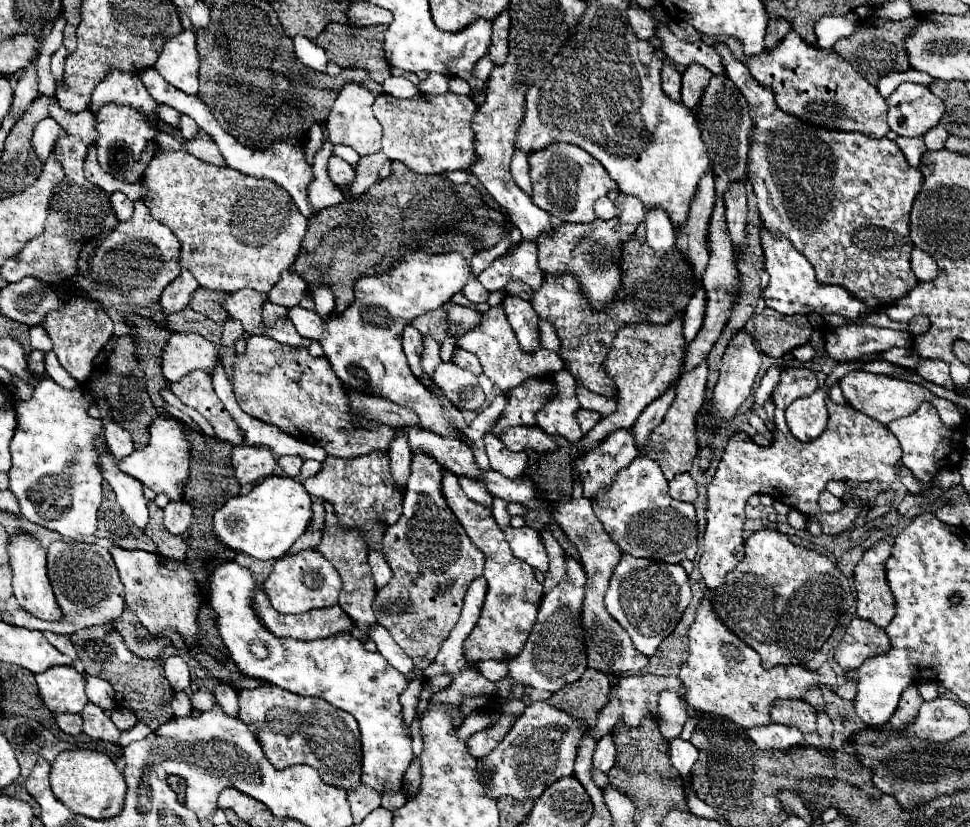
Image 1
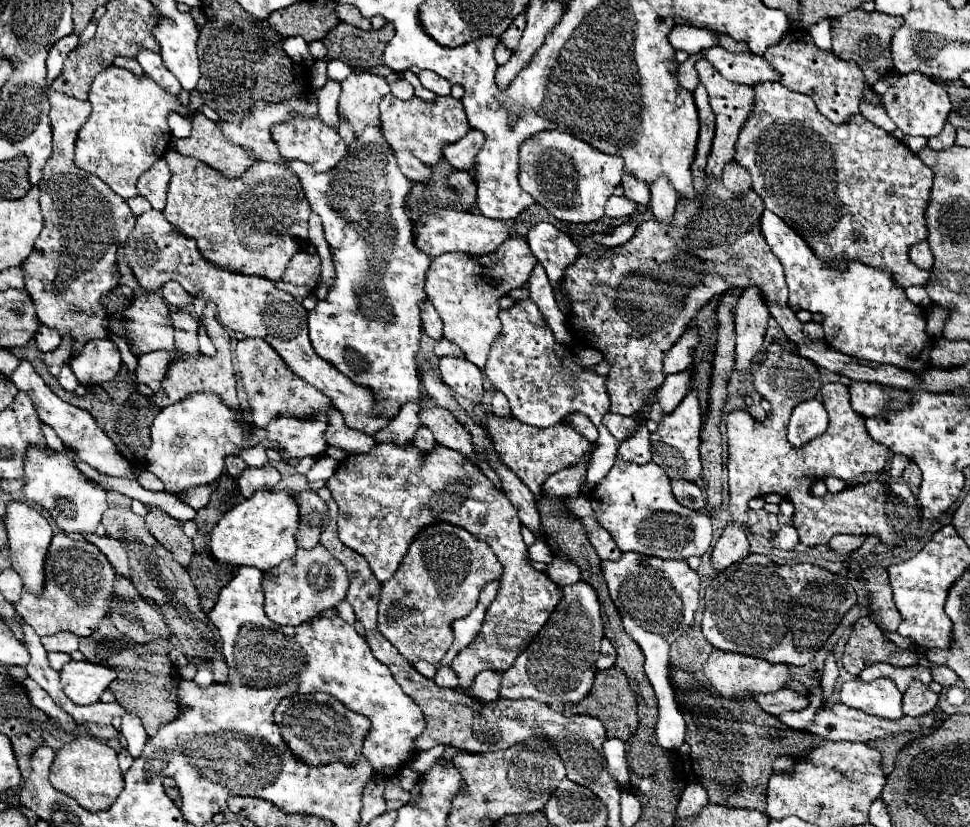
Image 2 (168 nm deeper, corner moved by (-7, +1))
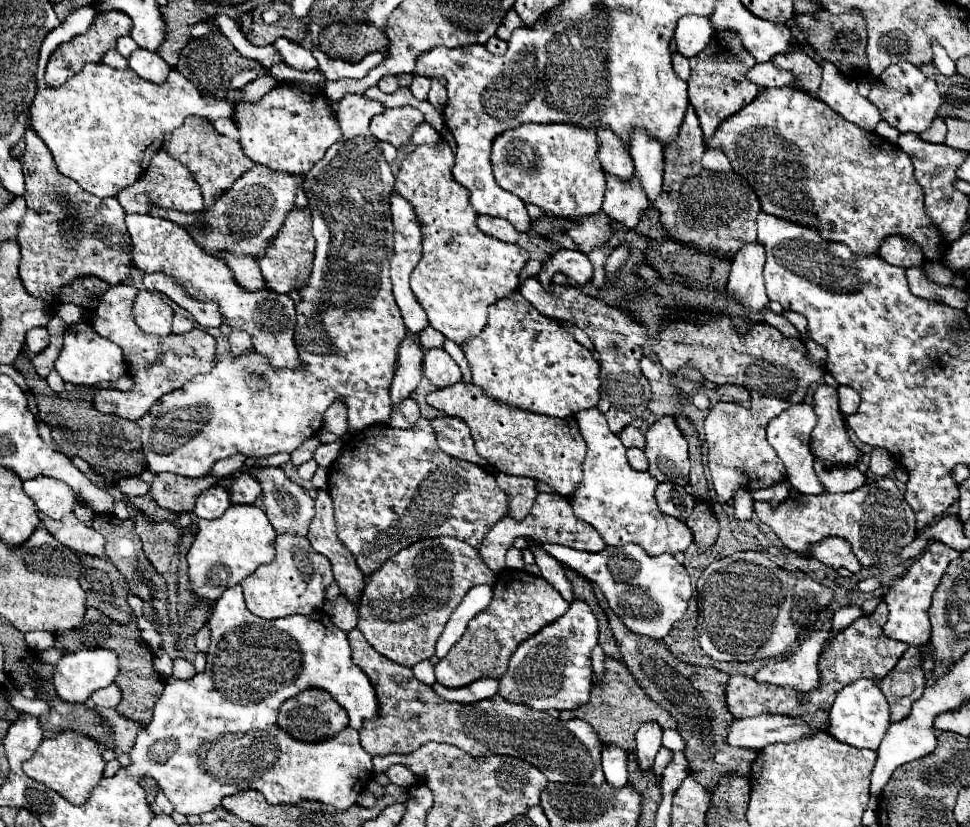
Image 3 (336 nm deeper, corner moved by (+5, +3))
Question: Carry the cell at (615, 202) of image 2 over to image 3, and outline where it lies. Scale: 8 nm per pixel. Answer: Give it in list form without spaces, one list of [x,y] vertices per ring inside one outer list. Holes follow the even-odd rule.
[[[607,177],[607,191],[603,201],[603,213],[613,219],[625,223],[629,229],[633,229],[639,223],[641,213],[649,207],[649,199],[645,197],[645,191],[641,189],[641,183],[633,179],[633,183],[617,181],[617,177]]]

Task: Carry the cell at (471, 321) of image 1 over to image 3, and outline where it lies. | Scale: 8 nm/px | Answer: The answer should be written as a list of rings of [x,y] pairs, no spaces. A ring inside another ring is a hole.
[[[443,141],[443,145],[439,147],[415,147],[413,153],[405,155],[399,167],[395,191],[415,207],[415,213],[423,225],[423,257],[411,273],[411,291],[415,293],[421,307],[425,307],[429,325],[463,349],[469,339],[477,337],[481,329],[485,329],[489,305],[499,301],[501,297],[511,295],[519,287],[519,273],[529,261],[529,255],[523,247],[515,243],[503,243],[477,229],[477,213],[473,213],[473,207],[469,205],[469,193],[461,183],[453,179],[451,167],[453,153],[447,141]]]

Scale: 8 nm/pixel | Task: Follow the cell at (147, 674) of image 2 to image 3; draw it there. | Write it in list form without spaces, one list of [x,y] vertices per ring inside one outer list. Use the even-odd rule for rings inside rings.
[[[87,609],[83,623],[73,629],[73,631],[63,631],[59,633],[57,641],[69,651],[81,651],[81,649],[95,649],[95,647],[103,647],[103,649],[111,649],[117,653],[119,657],[119,673],[115,677],[117,687],[121,689],[121,703],[115,707],[119,715],[133,719],[141,725],[147,725],[151,721],[153,715],[153,707],[157,703],[157,699],[163,693],[165,687],[165,679],[153,669],[153,653],[149,649],[149,645],[141,639],[141,631],[137,627],[135,621],[131,621],[129,625],[119,625],[115,621],[109,621],[109,617],[105,617],[101,611],[97,609]]]

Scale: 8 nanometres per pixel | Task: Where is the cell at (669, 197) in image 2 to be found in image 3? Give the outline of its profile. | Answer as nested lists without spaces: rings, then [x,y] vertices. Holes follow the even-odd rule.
[[[635,131],[629,141],[629,153],[635,161],[637,179],[641,181],[641,187],[647,193],[647,199],[653,203],[663,191],[661,189],[663,169],[665,169],[663,147],[659,141],[649,139],[649,135]]]

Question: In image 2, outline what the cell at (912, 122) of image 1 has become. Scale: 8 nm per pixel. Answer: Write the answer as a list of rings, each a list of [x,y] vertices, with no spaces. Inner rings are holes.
[[[919,71],[901,75],[901,79],[893,87],[889,87],[889,91],[881,95],[881,101],[887,115],[893,119],[899,131],[903,131],[905,135],[921,135],[927,139],[941,133],[947,121],[947,115],[951,111],[951,101],[947,91],[939,83],[935,83],[931,77],[921,75]]]

